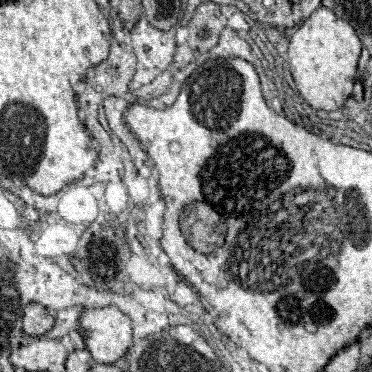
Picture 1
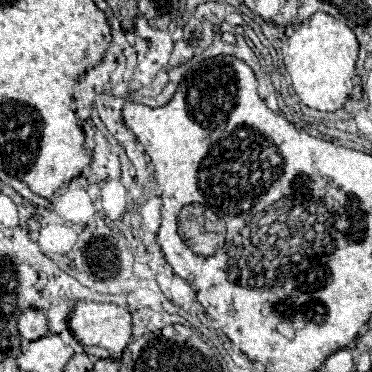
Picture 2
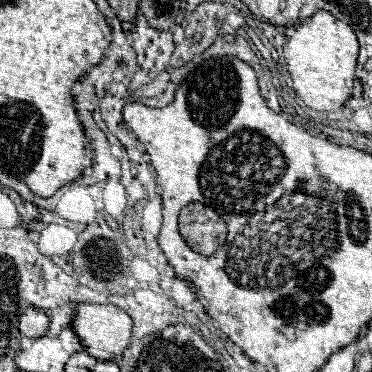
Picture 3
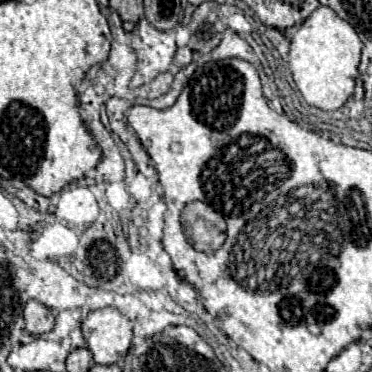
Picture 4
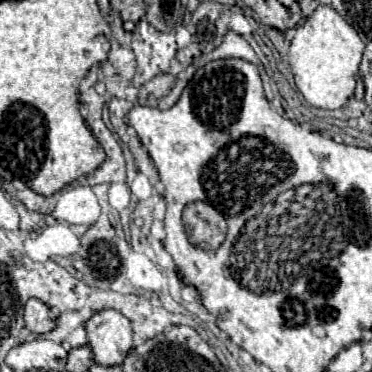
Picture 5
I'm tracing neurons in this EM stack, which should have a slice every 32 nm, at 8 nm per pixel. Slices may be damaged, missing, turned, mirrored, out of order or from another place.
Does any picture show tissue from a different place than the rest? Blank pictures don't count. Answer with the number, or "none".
none

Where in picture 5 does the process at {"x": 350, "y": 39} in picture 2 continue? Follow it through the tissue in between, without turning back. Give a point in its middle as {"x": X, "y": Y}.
{"x": 325, "y": 58}

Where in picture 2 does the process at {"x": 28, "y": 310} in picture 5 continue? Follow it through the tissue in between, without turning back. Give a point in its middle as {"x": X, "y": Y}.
{"x": 33, "y": 324}

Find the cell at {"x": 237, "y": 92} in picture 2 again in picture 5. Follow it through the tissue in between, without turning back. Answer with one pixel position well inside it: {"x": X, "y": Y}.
{"x": 309, "y": 245}

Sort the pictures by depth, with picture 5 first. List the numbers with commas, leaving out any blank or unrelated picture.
5, 4, 1, 3, 2

